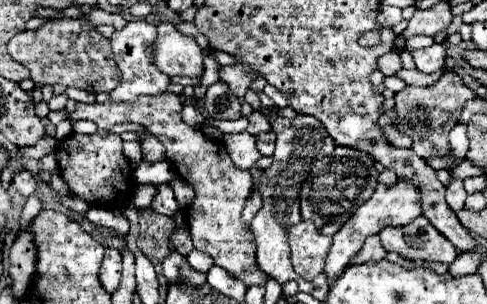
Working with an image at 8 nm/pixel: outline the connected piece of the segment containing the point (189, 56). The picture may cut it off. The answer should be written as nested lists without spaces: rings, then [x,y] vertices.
[[[170,22],[156,26],[158,40],[154,42],[154,66],[168,76],[200,78],[204,74],[202,50],[192,36],[176,30]]]

